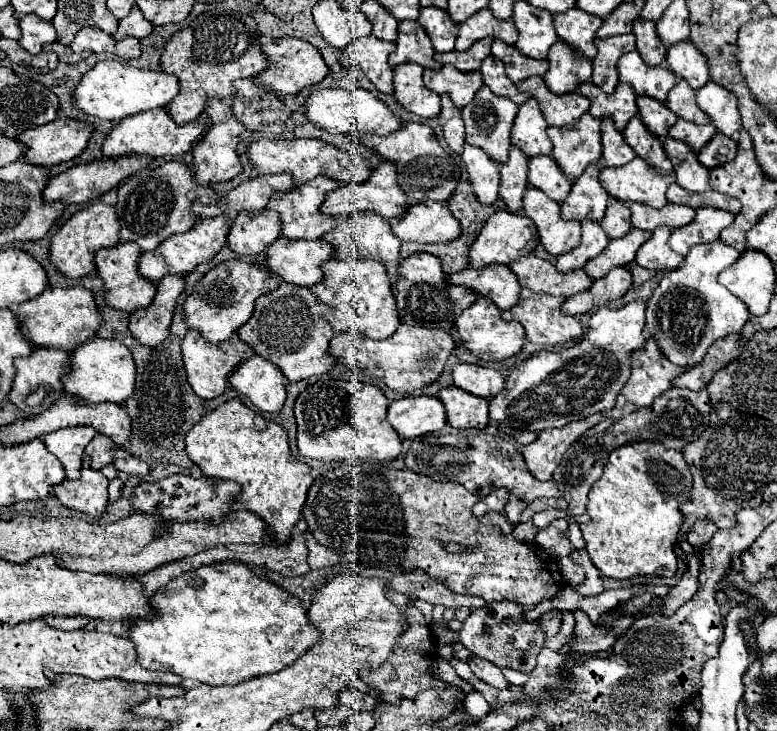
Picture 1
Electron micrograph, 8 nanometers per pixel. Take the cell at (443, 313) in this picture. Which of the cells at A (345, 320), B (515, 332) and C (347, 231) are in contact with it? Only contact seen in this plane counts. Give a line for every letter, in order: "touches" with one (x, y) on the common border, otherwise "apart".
A: touches (395, 304)
B: touches (462, 312)
C: touches (398, 272)

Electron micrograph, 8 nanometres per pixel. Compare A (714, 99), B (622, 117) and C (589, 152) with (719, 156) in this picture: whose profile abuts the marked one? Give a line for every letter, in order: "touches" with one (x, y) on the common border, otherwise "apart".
A: touches (726, 134)
B: apart
C: apart

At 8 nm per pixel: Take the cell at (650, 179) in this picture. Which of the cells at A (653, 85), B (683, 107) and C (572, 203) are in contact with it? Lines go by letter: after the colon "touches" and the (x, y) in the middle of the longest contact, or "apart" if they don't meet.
A: apart
B: apart
C: touches (601, 183)

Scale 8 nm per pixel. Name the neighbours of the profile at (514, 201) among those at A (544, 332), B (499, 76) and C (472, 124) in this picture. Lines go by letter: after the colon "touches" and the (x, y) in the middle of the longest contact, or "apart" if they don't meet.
A: apart
B: apart
C: touches (508, 154)

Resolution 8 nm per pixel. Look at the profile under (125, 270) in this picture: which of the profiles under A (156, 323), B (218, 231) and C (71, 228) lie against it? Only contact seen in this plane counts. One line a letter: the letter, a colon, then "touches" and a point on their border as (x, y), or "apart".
A: touches (149, 303)
B: touches (140, 272)
C: touches (98, 250)

